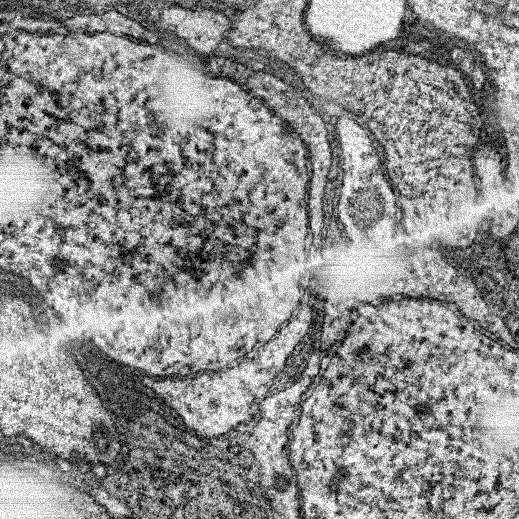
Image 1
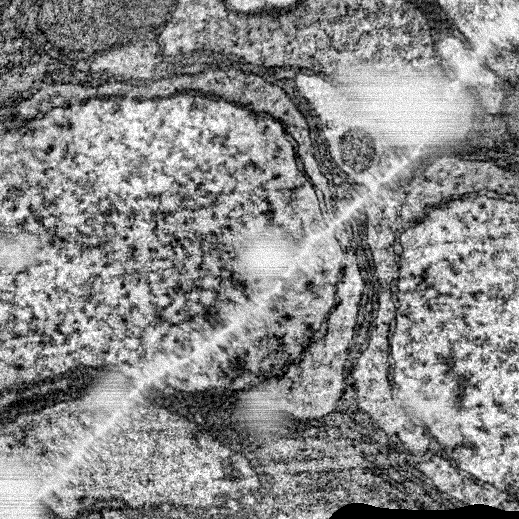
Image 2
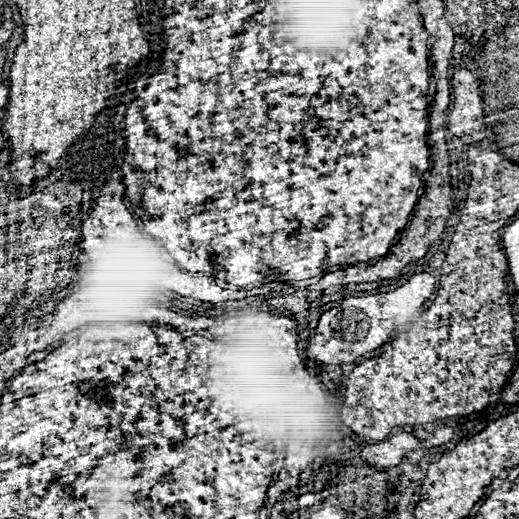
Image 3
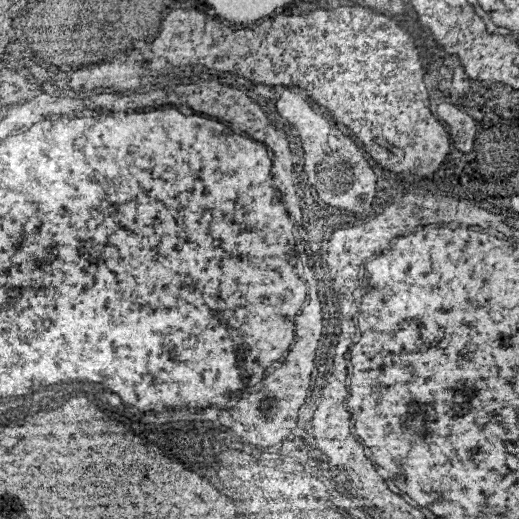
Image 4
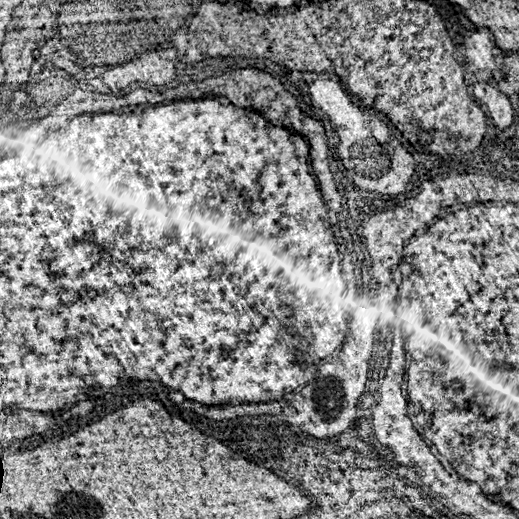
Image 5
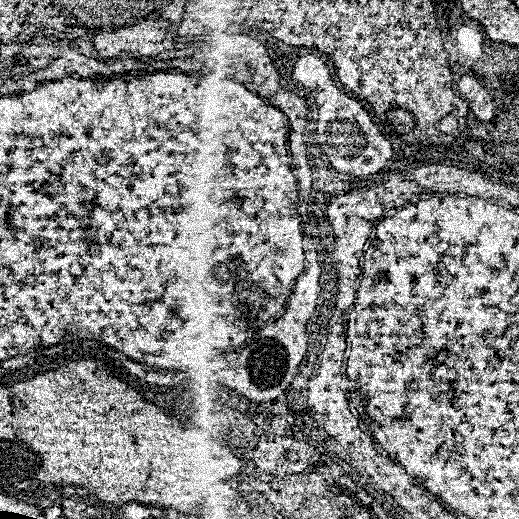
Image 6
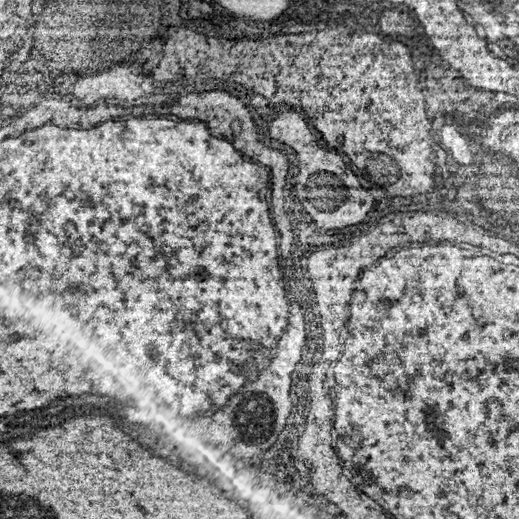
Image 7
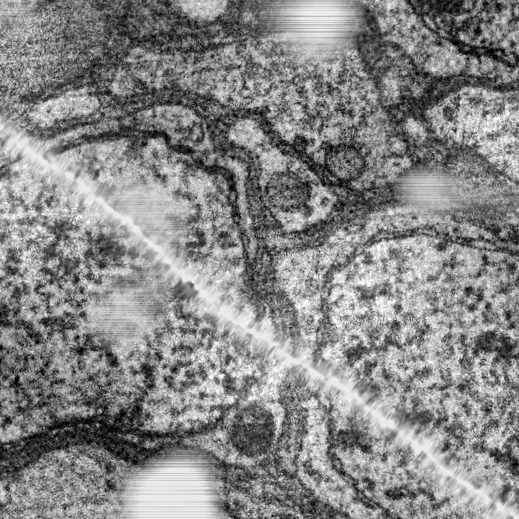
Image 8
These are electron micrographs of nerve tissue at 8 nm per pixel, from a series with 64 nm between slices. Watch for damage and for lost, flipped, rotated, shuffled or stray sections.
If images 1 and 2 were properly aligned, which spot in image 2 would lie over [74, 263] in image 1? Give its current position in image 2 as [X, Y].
[124, 327]

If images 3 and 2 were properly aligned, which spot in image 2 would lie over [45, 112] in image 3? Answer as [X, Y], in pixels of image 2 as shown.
[191, 470]

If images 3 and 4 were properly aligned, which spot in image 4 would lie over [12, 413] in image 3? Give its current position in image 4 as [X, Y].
[451, 501]

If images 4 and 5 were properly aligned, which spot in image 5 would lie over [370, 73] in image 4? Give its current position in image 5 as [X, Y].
[403, 54]

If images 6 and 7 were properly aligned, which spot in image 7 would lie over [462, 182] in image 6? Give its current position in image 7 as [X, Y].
[446, 231]

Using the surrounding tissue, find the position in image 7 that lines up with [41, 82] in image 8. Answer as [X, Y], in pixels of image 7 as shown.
[87, 60]

